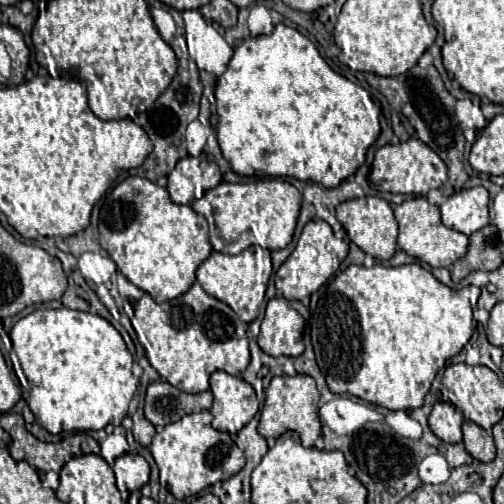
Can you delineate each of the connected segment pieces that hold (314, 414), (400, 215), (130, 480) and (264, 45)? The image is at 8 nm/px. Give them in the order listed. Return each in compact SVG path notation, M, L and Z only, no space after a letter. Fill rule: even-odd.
M281 375L273 377L271 385L265 391L265 403L261 409L259 431L263 437L279 437L285 431L297 431L301 435L301 443L305 447L313 447L315 439L321 435L321 419L319 419L319 391L315 387L315 379L311 375Z
M425 197L405 199L401 205L395 207L395 219L399 223L399 239L397 239L399 247L405 253L429 263L431 267L451 267L467 251L469 237L455 229L445 227L441 223L439 207L431 205Z
M127 453L119 457L113 465L113 471L123 497L129 497L129 493L141 489L149 481L149 463L139 453Z
M283 23L269 35L247 37L235 47L227 71L217 79L215 101L221 151L233 171L247 177L295 177L337 187L365 163L369 145L381 132L381 109L371 95L335 73L305 35Z

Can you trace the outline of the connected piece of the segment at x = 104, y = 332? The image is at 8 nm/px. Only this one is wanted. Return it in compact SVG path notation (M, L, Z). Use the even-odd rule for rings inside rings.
M35 309L15 323L9 337L31 385L29 409L43 429L57 435L61 431L97 431L105 425L121 425L123 417L129 413L129 403L137 391L139 379L131 373L133 357L123 337L107 319L73 309Z

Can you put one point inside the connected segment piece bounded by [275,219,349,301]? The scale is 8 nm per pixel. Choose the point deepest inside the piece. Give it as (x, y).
(318, 254)

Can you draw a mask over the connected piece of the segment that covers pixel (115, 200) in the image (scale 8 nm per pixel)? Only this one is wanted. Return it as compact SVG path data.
M127 177L105 197L105 203L99 213L99 243L109 253L109 257L117 263L117 269L133 285L149 293L157 303L165 303L183 295L195 283L197 267L213 251L209 243L209 229L205 217L197 215L187 205L173 203L165 187L145 177Z

